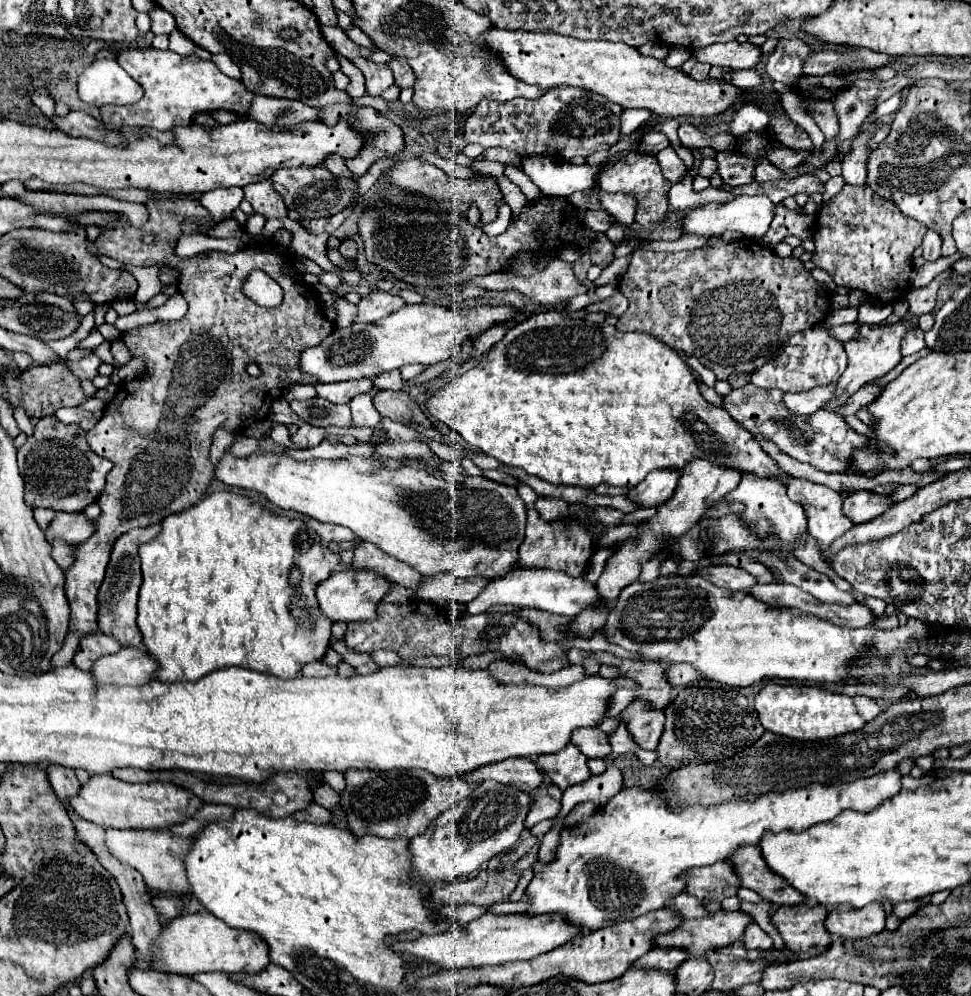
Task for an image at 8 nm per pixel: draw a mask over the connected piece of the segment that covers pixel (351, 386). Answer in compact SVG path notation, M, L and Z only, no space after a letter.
M363 378L355 382L337 382L337 384L317 384L317 396L325 398L333 404L349 404L349 400L361 392L369 392L373 386L373 378Z

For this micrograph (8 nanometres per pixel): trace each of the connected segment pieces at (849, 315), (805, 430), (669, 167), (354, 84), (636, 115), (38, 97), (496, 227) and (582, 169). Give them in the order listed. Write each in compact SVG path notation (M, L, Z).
M841 308L841 310L833 310L827 316L827 324L851 324L857 320L857 308Z
M745 384L743 388L733 390L729 396L723 398L725 410L735 418L745 430L751 434L761 434L773 440L781 452L789 454L799 462L807 462L823 472L837 472L847 474L847 464L851 464L851 452L855 448L863 448L867 438L857 434L841 414L819 410L811 416L795 416L791 410L785 408L781 402L783 392L779 390L763 390L753 384Z
M669 146L665 150L661 150L657 154L657 160L659 160L659 166L663 170L663 176L669 180L669 182L679 182L683 180L683 176L687 174L687 166L683 164L683 160L675 154L675 150Z
M337 54L337 60L339 60L339 64L341 64L341 72L343 72L345 76L349 76L349 80L351 80L345 92L347 92L351 98L361 98L361 96L365 94L363 74L361 74L355 66L351 66L351 62L347 62L345 58L341 58L339 54Z
M635 108L635 110L625 110L621 116L621 134L629 134L635 128L639 128L641 124L645 124L651 118L651 112L647 112L647 108Z
M37 88L35 92L31 92L31 100L33 100L33 104L35 104L47 118L53 116L53 104L55 104L55 100L51 100L51 94L47 92L47 88Z
M505 202L500 203L498 217L493 222L484 225L482 227L483 232L490 237L504 233L510 224L511 216L511 208Z
M525 156L523 172L543 194L569 198L577 190L593 188L599 168L589 164L577 166L553 156Z

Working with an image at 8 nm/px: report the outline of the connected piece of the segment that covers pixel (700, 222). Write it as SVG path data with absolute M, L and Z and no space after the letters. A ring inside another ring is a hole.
M759 194L759 196L737 196L733 202L723 204L723 206L707 204L703 208L691 210L691 214L681 220L683 222L681 228L685 232L691 232L691 234L707 234L707 236L711 236L711 234L719 236L719 234L723 234L727 230L737 230L737 232L741 232L747 238L757 238L759 240L769 230L769 224L773 220L773 216L775 216L775 204L765 194Z

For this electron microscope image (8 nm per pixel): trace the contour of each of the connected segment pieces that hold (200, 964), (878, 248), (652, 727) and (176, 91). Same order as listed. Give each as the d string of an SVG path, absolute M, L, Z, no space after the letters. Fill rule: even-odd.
M203 910L197 914L185 914L169 922L159 938L159 944L153 948L153 966L159 972L173 972L191 976L197 972L261 972L269 964L269 948L253 932L229 928L223 920L211 916L211 912Z
M843 186L843 190L829 200L825 208L819 210L817 216L817 228L813 232L815 252L813 252L813 264L821 270L825 270L833 280L845 280L843 284L849 288L859 288L873 296L879 302L899 302L909 292L909 274L913 270L913 250L921 246L923 232L927 232L927 226L919 224L913 218L903 216L899 210L893 208L891 200L875 200L875 194L869 186Z
M633 700L619 718L625 722L629 734L643 750L655 750L665 726L663 710L651 708L647 700Z
M125 50L119 54L117 62L133 76L145 90L145 96L133 106L103 106L101 120L107 128L137 126L169 130L175 126L187 126L193 122L195 114L229 110L239 116L247 116L251 106L251 96L241 80L227 78L211 60L201 60L195 54L179 56L171 50Z

